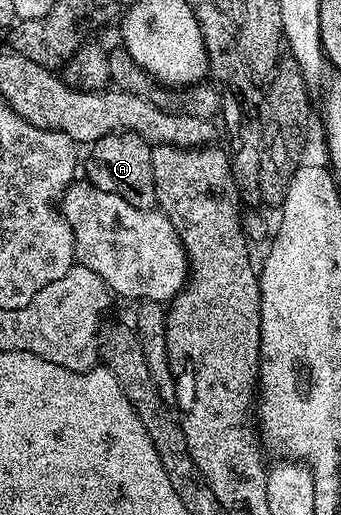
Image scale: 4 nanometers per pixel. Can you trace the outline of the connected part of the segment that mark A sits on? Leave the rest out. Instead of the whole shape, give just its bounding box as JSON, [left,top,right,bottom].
[83,130,157,210]

